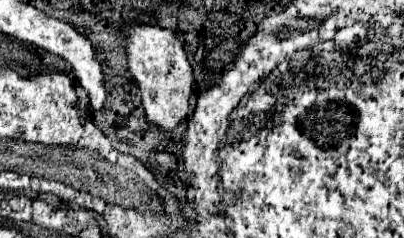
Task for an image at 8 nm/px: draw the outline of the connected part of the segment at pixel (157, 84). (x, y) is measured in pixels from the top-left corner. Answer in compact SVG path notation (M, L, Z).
M132 26L120 30L126 40L128 50L128 66L132 76L136 78L140 92L142 92L142 106L146 116L152 124L160 126L162 130L172 130L186 114L188 114L188 100L192 92L192 66L186 58L182 42L174 36L174 32L158 28L158 26Z

